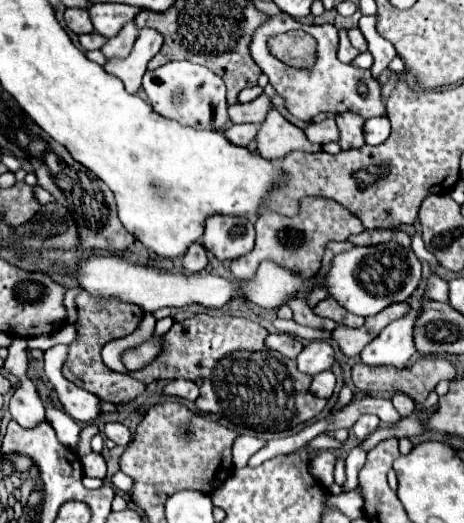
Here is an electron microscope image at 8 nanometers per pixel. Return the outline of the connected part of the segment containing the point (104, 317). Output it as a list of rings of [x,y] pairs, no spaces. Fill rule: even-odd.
[[[80,291],[76,295],[76,309],[78,309],[78,319],[76,319],[78,335],[76,335],[74,343],[70,343],[70,347],[68,347],[68,357],[62,365],[62,375],[68,381],[72,381],[76,387],[86,389],[86,391],[94,393],[96,397],[110,401],[114,405],[136,399],[146,389],[146,385],[136,381],[130,375],[120,375],[120,373],[110,371],[102,363],[100,351],[108,341],[130,335],[142,321],[144,311],[136,309],[136,305],[108,305],[108,309],[100,309],[100,305],[96,305],[96,301],[92,301],[92,297],[88,297],[84,291]]]

